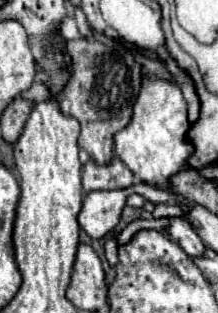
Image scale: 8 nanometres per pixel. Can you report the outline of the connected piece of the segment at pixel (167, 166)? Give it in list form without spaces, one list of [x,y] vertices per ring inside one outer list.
[[[145,77],[141,93],[133,105],[131,123],[115,135],[115,153],[141,183],[169,189],[171,177],[185,171],[189,167],[187,159],[193,155],[193,143],[189,143],[187,137],[189,127],[187,103],[181,89],[169,81]]]

